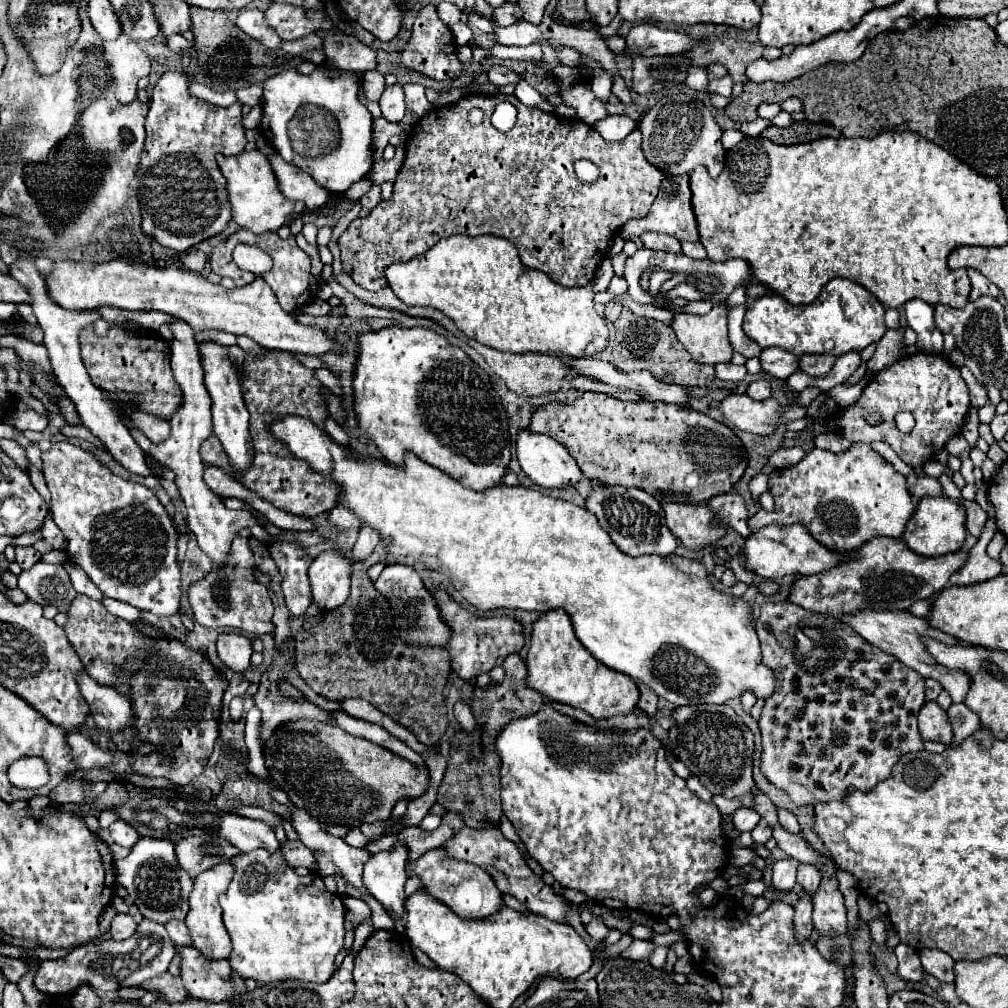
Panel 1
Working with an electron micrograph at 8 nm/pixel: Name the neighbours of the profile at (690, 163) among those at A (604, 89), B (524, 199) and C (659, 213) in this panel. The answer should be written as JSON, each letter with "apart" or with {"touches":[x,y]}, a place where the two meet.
{"A":"apart","B":{"touches":[644,153]},"C":{"touches":[677,174]}}

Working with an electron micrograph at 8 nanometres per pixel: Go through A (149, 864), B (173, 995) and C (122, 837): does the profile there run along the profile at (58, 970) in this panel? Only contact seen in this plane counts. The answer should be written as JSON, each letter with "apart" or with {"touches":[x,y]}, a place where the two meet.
{"A":{"touches":[154,921]},"B":{"touches":[152,978]},"C":"apart"}

